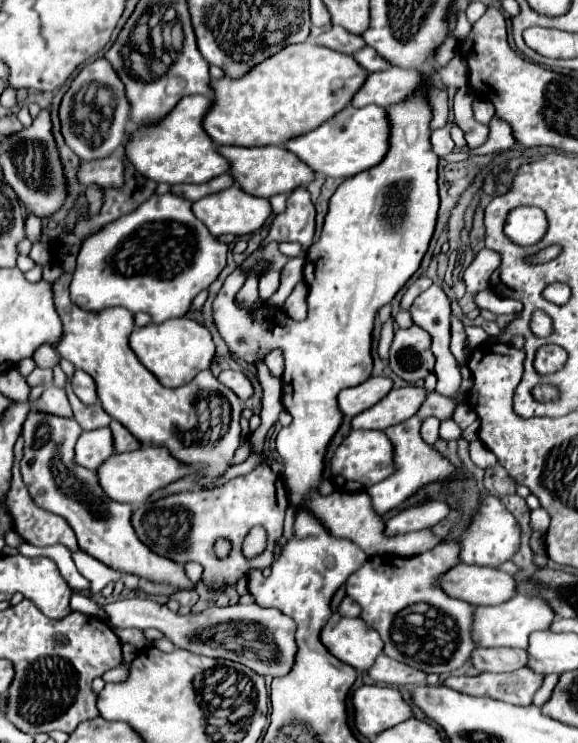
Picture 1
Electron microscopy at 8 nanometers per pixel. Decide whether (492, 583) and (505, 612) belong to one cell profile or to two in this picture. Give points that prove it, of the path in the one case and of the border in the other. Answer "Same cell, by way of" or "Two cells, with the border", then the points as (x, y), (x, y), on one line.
Two cells, with the border (475, 608), (479, 606), (497, 605), (500, 603), (505, 603), (506, 601), (509, 601), (515, 594)

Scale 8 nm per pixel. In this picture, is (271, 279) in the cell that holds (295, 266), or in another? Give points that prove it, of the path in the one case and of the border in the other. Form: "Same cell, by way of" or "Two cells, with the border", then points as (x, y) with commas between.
Two cells, with the border (263, 302), (267, 301), (280, 288), (281, 271)

